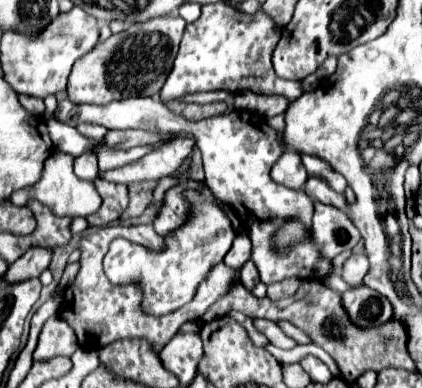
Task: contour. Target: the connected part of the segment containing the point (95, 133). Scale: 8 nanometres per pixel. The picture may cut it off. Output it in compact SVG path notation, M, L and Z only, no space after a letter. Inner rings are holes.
M80 124L78 132L90 140L100 140L108 130L104 126L98 126L98 124Z

